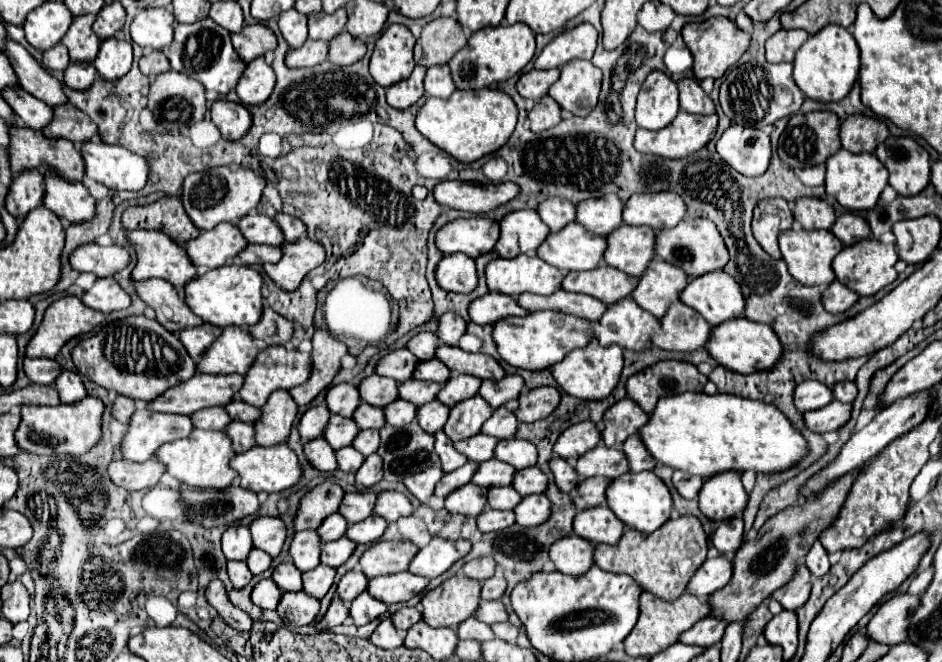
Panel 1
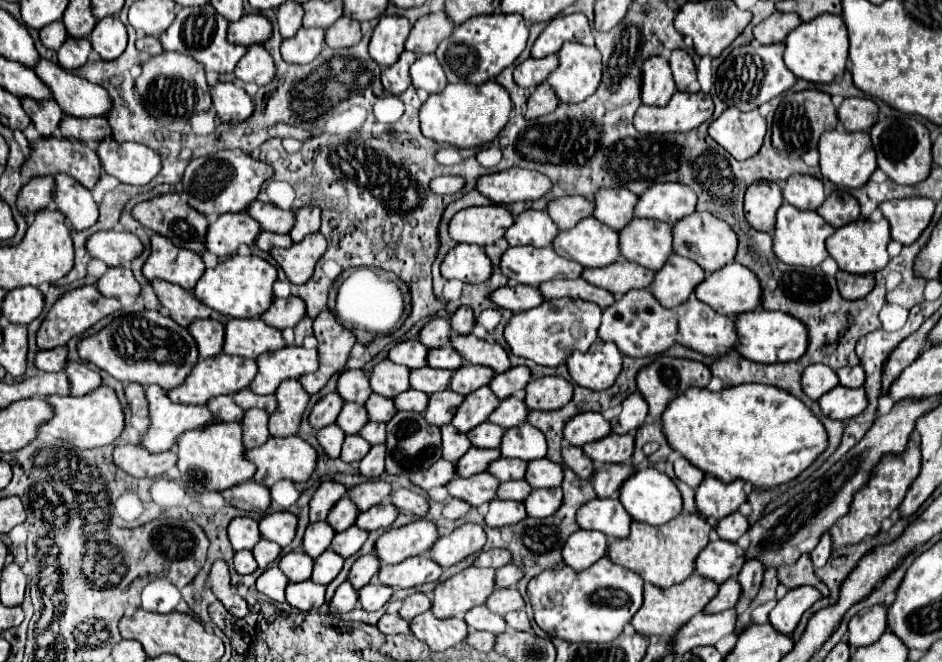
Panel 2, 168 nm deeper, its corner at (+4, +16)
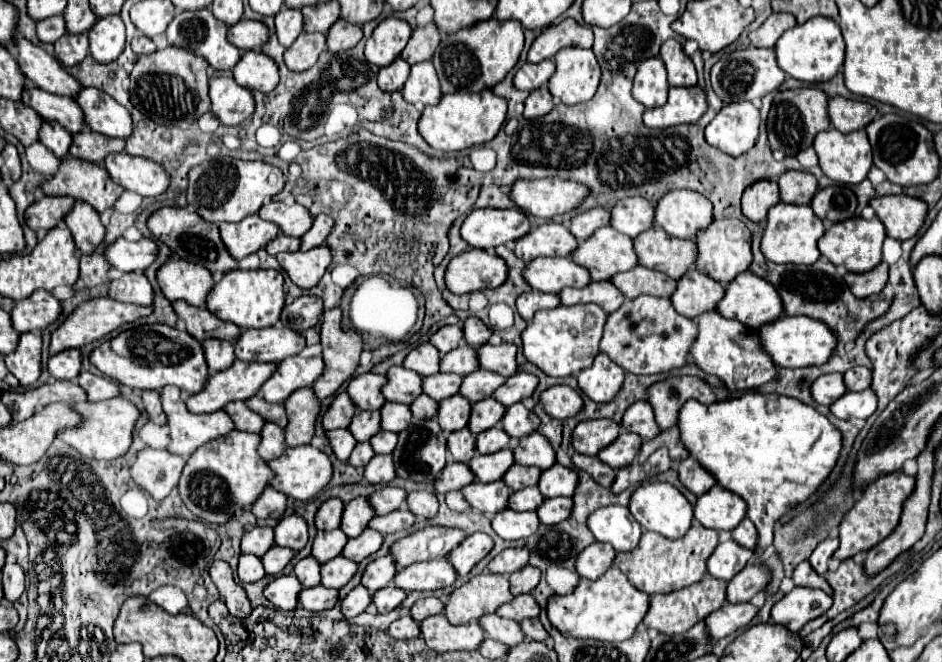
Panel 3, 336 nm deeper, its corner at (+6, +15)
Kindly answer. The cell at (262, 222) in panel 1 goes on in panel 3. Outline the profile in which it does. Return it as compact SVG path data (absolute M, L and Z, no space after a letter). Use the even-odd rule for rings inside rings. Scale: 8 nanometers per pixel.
M282 201L264 203L258 215L266 221L276 223L284 235L292 235L292 237L302 237L314 221L306 207L302 207L298 203L288 205Z

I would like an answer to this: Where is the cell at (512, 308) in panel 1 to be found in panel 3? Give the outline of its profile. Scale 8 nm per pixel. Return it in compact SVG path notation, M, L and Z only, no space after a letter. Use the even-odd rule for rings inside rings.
M538 291L524 293L516 301L518 313L520 313L520 317L524 321L530 321L534 317L534 313L540 311L540 309L554 309L558 305L560 305L560 297L558 295L554 295L554 293L538 293Z

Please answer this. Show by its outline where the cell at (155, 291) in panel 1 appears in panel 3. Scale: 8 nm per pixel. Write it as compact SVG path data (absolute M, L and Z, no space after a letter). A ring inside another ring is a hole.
M174 301L172 307L178 313L178 319L184 321L186 331L198 341L224 339L224 341L234 343L238 339L240 329L234 323L228 323L228 321L214 317L208 309L192 307L186 301Z

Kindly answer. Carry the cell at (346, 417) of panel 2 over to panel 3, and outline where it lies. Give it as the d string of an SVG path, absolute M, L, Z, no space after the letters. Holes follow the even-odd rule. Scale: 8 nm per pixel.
M358 411L348 429L356 437L356 441L370 441L370 437L374 437L374 433L382 429L380 411Z

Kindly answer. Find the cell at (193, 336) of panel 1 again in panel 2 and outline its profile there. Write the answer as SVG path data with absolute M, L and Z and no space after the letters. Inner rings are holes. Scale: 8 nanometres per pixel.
M194 320L188 326L188 332L192 332L192 338L198 344L200 358L220 354L224 344L224 324L218 320Z

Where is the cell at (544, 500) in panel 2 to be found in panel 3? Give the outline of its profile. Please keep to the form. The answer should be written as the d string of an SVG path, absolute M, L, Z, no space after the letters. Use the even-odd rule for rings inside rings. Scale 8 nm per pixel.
M554 497L554 499L546 499L540 507L538 507L538 517L544 525L558 525L560 521L566 521L566 517L570 517L572 513L572 505L574 501L568 497Z

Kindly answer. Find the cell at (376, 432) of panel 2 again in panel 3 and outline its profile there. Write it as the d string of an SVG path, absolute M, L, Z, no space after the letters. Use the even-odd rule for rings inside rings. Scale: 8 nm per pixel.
M380 431L378 435L374 435L374 437L370 439L370 445L374 447L374 451L376 451L378 455L388 455L388 453L394 451L396 441L398 441L398 435L394 435L394 433L390 433L390 431Z

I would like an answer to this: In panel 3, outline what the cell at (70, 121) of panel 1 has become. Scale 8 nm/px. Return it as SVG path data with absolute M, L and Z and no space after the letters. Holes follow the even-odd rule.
M82 131L74 135L70 157L90 161L90 163L102 163L110 153L124 153L124 145L126 143L122 139L110 139L102 133Z

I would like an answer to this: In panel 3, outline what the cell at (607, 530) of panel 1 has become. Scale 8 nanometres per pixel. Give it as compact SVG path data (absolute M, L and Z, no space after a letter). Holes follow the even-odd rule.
M608 505L596 509L588 517L588 527L594 533L596 541L610 543L616 551L630 551L638 545L642 527L632 517L628 507Z

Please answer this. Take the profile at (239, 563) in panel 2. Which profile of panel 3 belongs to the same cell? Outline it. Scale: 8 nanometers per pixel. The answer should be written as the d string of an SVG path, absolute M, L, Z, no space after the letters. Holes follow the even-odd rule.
M242 555L238 563L238 577L242 583L254 583L260 581L266 575L262 569L262 561L256 555Z

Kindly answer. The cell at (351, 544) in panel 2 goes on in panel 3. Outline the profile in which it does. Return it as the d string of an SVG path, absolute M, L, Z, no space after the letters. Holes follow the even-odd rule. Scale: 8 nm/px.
M366 529L360 537L350 539L350 541L346 543L342 555L344 555L346 559L352 559L352 561L360 563L360 561L364 561L368 555L376 553L376 551L382 547L382 543L384 543L384 535L382 535L382 533L378 533L378 531L374 531L374 529Z

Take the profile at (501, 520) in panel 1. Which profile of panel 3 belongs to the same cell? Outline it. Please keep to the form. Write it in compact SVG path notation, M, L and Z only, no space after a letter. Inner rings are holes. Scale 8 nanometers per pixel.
M504 509L492 519L492 529L506 541L526 539L538 531L538 525L538 513L518 513L512 509Z

